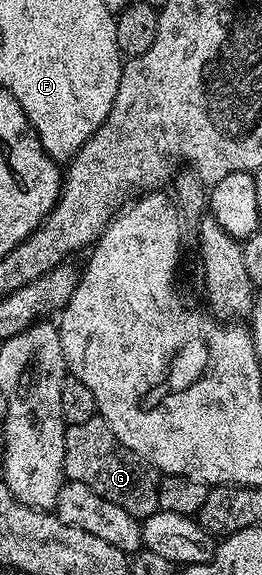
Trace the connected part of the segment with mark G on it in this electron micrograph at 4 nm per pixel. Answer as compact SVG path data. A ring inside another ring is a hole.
M103 418L81 424L70 424L64 430L64 474L68 480L90 486L94 494L122 506L126 514L144 521L147 516L160 511L158 490L161 473L134 450L127 448L110 430Z

